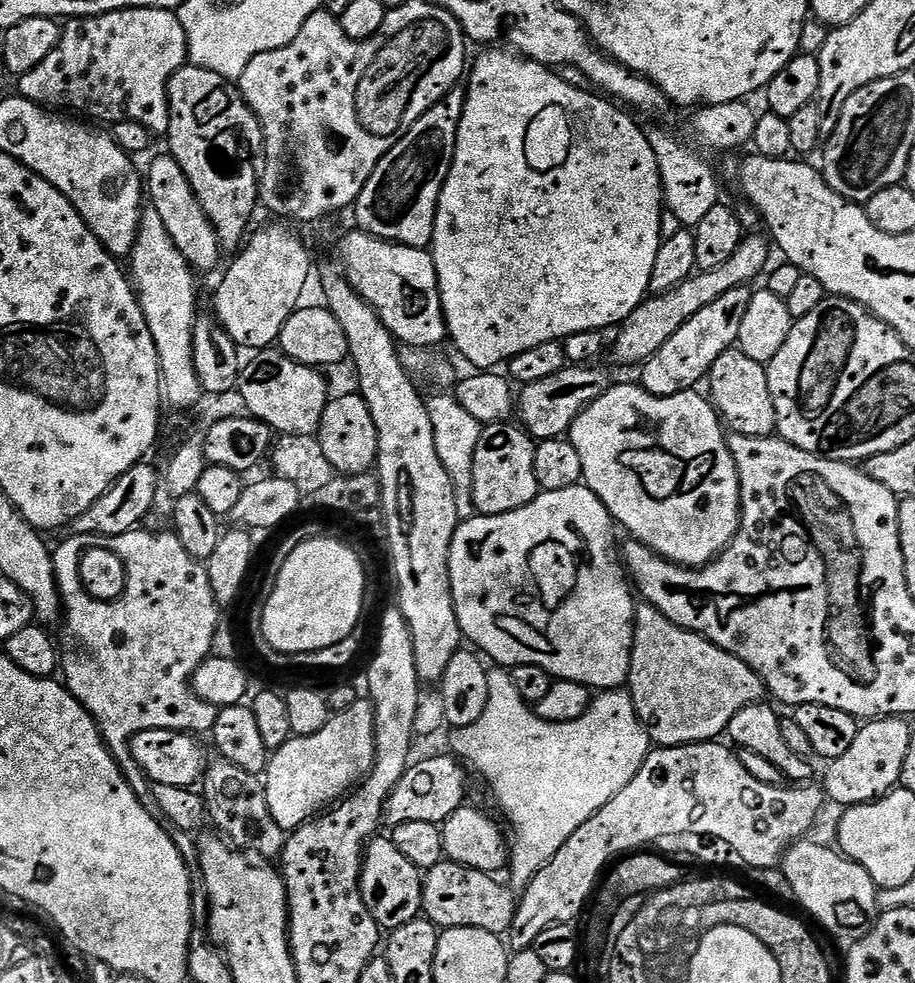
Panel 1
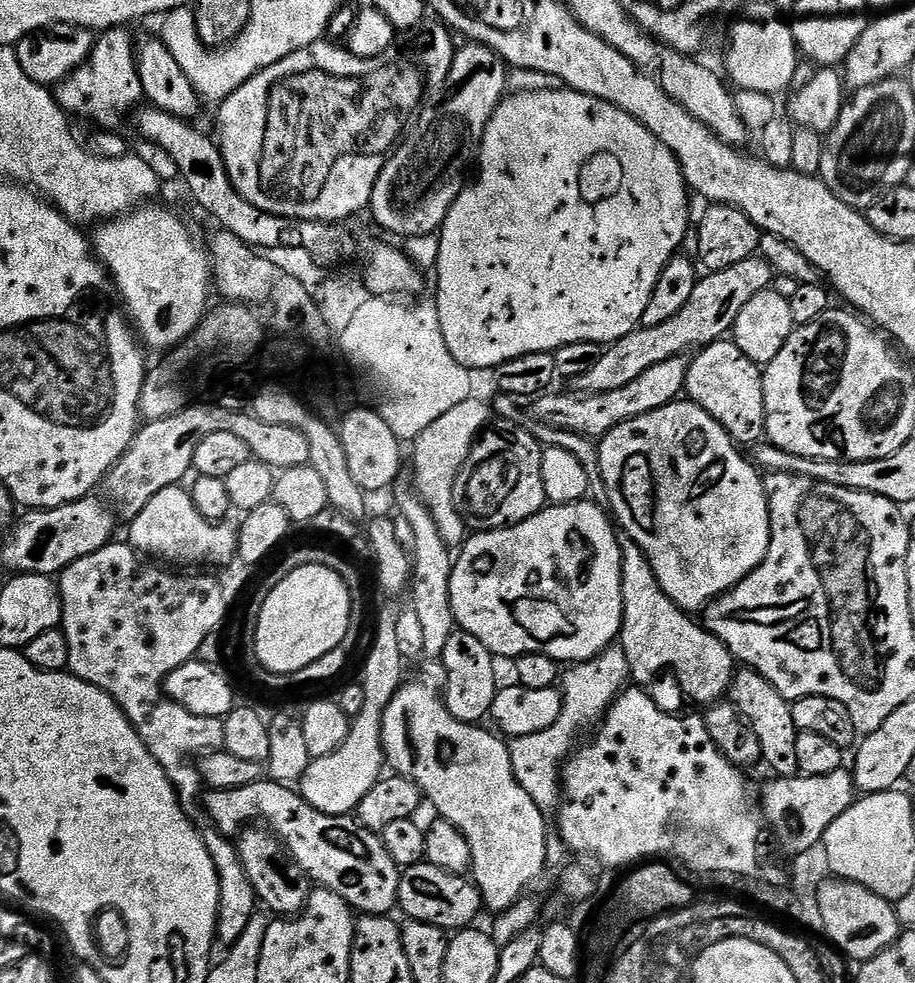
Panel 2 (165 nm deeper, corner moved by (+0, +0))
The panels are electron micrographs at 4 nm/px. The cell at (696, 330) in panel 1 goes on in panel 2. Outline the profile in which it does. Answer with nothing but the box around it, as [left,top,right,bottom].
[532,356,689,438]

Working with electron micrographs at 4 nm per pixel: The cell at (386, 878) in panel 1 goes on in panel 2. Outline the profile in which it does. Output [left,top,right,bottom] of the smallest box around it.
[202,778,402,916]

